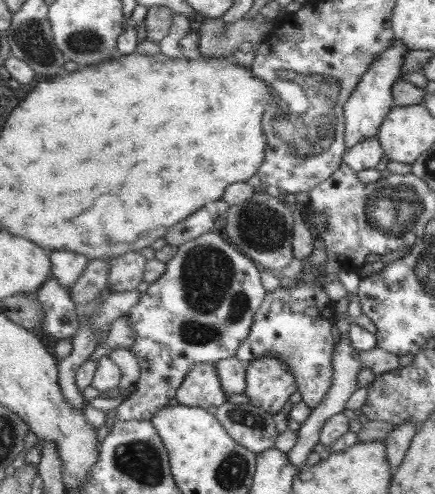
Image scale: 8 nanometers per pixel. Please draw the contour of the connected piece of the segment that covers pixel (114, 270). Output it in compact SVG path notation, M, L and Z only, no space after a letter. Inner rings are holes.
M141 251L112 257L109 288L116 292L133 291L146 281L149 258Z

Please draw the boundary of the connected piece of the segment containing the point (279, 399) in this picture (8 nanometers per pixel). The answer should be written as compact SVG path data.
M263 356L248 362L245 370L246 390L245 394L250 399L250 403L257 408L266 410L270 414L280 412L290 396L297 391L296 379L289 371L289 366L285 362L280 362L275 356Z

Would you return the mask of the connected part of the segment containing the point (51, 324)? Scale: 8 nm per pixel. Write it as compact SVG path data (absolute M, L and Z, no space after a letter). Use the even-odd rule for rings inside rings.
M53 274L36 292L36 297L45 310L44 332L58 342L74 338L82 324L77 311L78 304L73 299L70 288L64 286Z

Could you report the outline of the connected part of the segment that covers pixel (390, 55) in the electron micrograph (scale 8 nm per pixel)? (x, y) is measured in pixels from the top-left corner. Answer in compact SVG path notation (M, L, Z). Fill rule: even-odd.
M398 39L394 40L392 48L378 54L378 58L369 66L369 69L361 76L356 88L351 92L344 103L343 115L345 116L345 145L349 149L358 142L376 137L379 126L393 107L392 85L401 76L401 68L404 54L409 50Z

